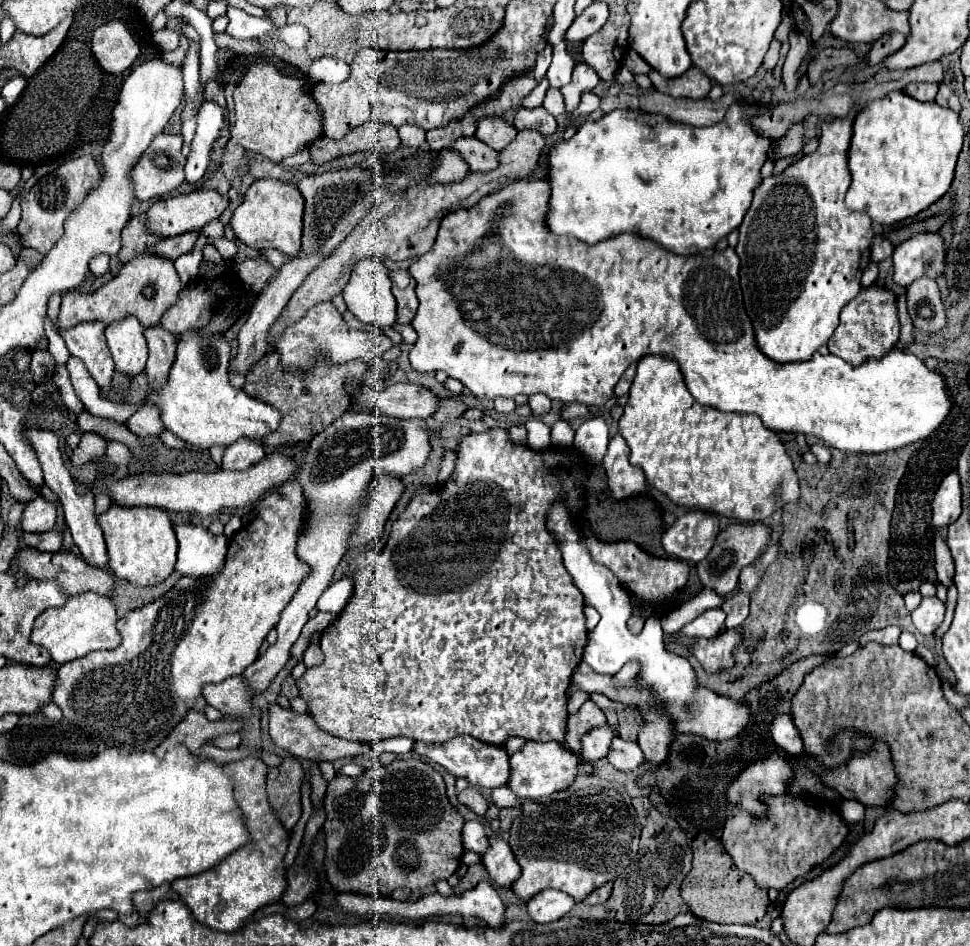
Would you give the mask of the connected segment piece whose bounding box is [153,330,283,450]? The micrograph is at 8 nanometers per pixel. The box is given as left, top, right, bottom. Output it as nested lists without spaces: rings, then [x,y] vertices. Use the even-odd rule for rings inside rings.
[[[197,330],[185,332],[177,346],[177,356],[169,372],[167,384],[153,394],[153,402],[161,410],[165,428],[187,444],[209,450],[211,446],[229,446],[239,438],[249,438],[263,444],[265,436],[277,430],[281,412],[231,386],[227,378],[229,344],[221,336],[199,336]]]

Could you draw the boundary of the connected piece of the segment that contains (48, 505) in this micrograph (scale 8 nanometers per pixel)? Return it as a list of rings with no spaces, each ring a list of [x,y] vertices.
[[[37,496],[37,500],[31,500],[23,512],[21,528],[23,532],[49,532],[49,528],[55,526],[57,518],[57,506],[53,502],[47,502],[43,496]]]

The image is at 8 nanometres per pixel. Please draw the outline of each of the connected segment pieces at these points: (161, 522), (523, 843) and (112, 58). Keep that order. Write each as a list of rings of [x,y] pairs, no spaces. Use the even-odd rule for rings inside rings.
[[[111,504],[109,510],[97,518],[97,524],[105,536],[109,568],[117,578],[127,580],[133,586],[155,586],[173,572],[177,558],[177,538],[173,532],[173,522],[165,510],[151,506],[121,508]]]
[[[609,794],[571,796],[551,802],[525,802],[521,814],[513,820],[509,830],[509,846],[521,866],[521,876],[513,882],[511,890],[519,900],[531,900],[535,894],[555,888],[573,896],[577,902],[585,900],[595,888],[609,880],[617,880],[639,852],[641,822],[631,804],[625,804]]]
[[[111,20],[101,24],[93,32],[93,54],[97,56],[103,70],[111,74],[121,74],[127,70],[139,56],[139,46],[133,34],[123,22]]]

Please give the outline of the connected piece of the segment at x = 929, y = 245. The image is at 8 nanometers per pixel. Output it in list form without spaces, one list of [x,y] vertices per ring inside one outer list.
[[[917,234],[893,250],[893,280],[909,286],[913,280],[927,276],[939,278],[945,272],[943,238],[939,234]]]

